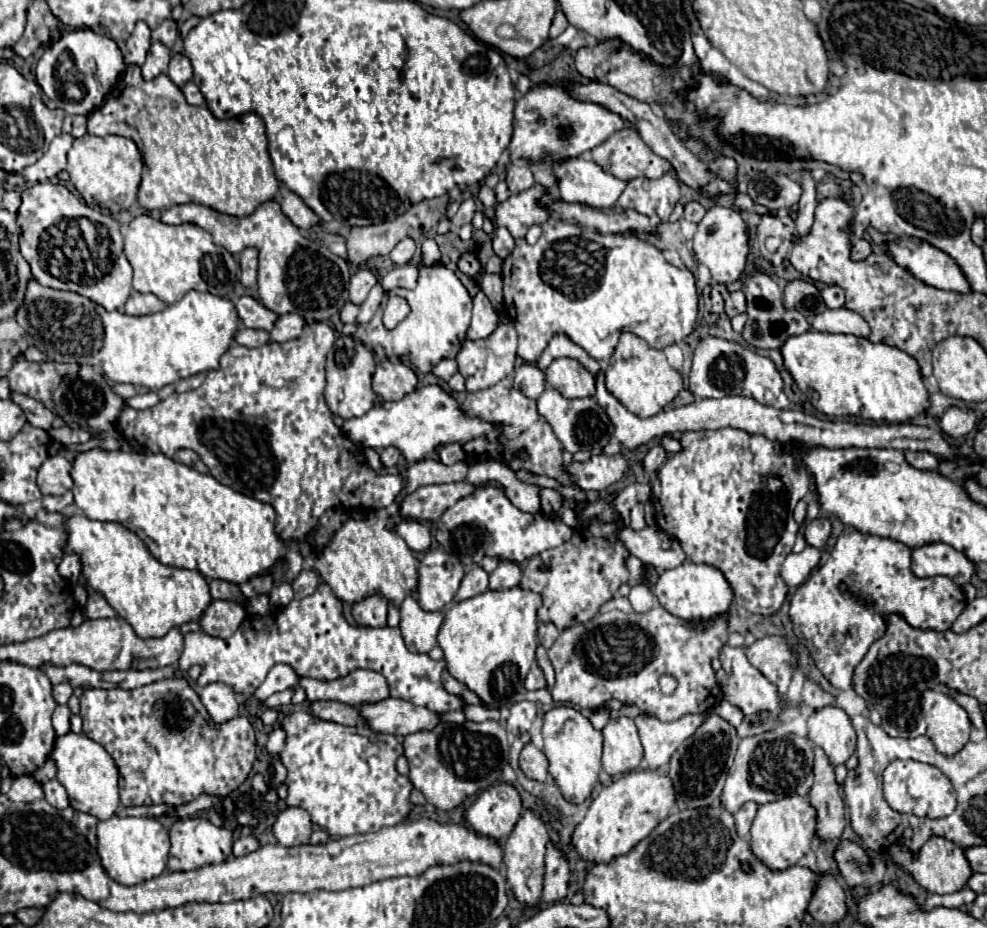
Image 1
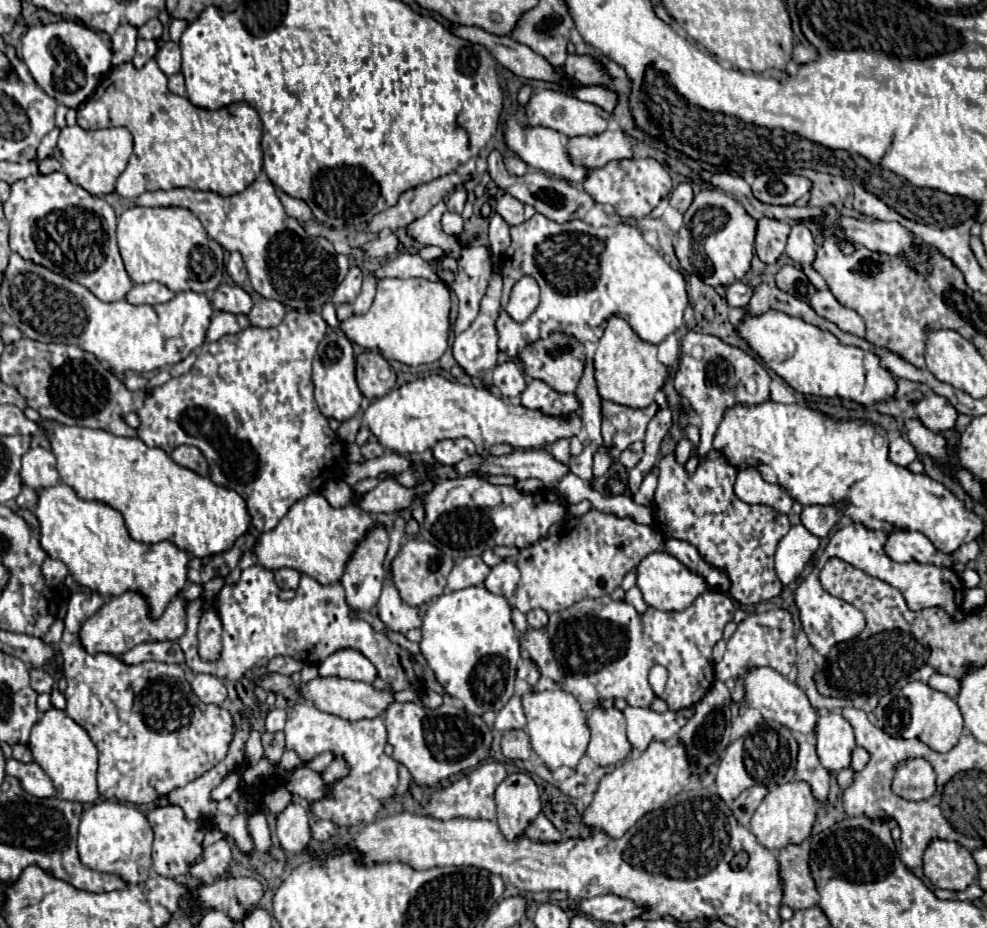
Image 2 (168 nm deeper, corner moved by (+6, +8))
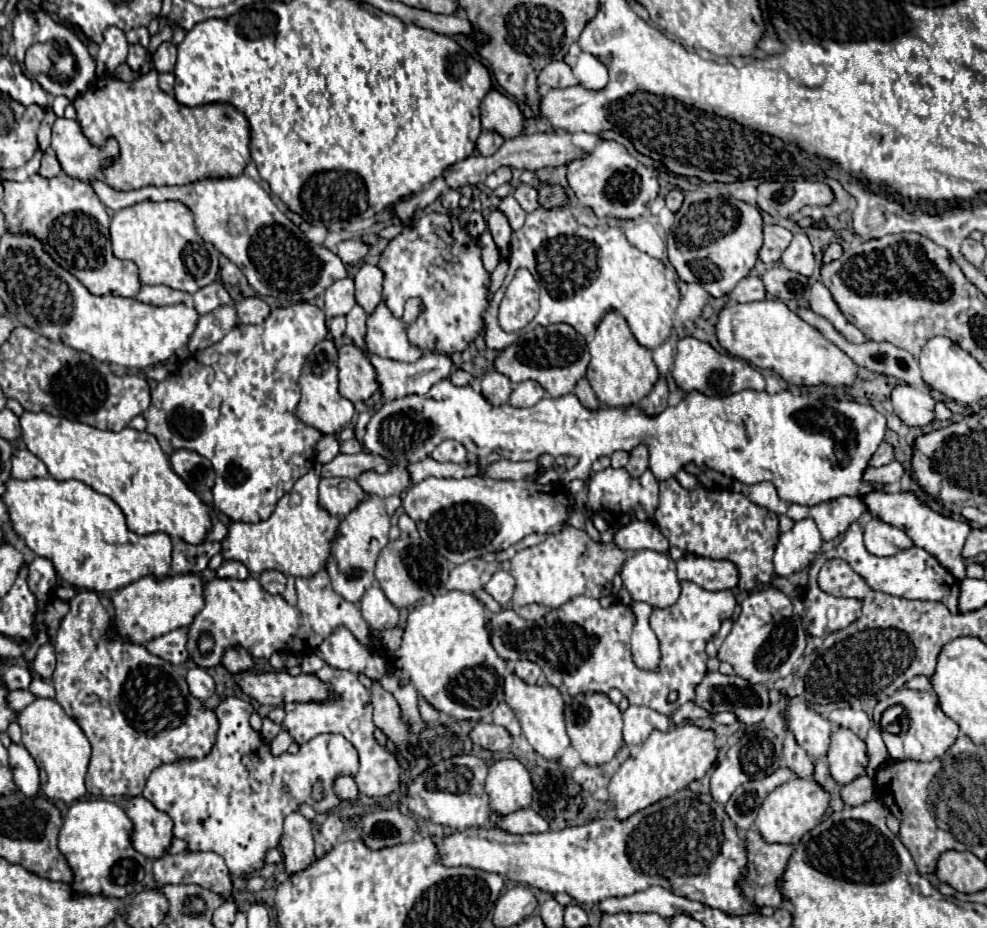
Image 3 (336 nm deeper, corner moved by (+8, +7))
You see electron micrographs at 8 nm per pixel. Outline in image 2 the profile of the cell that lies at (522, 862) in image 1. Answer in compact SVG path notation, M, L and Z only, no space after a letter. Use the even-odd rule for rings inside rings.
M509 773L495 791L495 803L497 803L497 823L505 837L513 839L525 831L525 825L533 821L541 813L541 801L535 781L529 777L529 773Z

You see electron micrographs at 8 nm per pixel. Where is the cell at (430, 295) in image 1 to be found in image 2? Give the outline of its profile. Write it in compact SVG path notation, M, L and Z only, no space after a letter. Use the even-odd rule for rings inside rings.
M381 279L371 309L361 317L351 317L341 323L343 333L351 343L377 351L387 361L405 365L423 365L437 361L447 349L449 335L449 287L443 281L427 279Z

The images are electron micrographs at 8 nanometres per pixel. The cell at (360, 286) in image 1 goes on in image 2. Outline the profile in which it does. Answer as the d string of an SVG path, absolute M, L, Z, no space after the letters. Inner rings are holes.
M351 267L347 277L337 285L335 293L333 293L333 305L341 305L341 303L353 303L355 297L359 295L361 291L361 279L363 279L363 273L359 267Z

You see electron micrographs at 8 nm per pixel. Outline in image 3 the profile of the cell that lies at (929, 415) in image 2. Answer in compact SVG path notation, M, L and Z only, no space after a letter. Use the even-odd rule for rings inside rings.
M897 386L891 394L891 404L895 414L907 426L929 426L935 420L935 400L919 388Z

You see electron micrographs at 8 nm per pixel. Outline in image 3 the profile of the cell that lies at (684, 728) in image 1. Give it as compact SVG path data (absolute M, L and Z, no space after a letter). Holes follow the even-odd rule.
M629 706L623 714L625 728L623 728L623 738L627 744L643 744L647 736L653 730L667 732L671 728L669 718L665 714L659 714L657 710L645 708L645 706Z

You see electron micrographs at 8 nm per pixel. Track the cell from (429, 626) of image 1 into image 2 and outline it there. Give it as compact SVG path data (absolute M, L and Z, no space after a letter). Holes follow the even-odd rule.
M385 583L381 591L381 597L377 601L377 613L379 613L379 619L391 631L397 631L397 633L407 633L409 629L415 629L421 625L419 611L415 607L405 605L391 583Z

